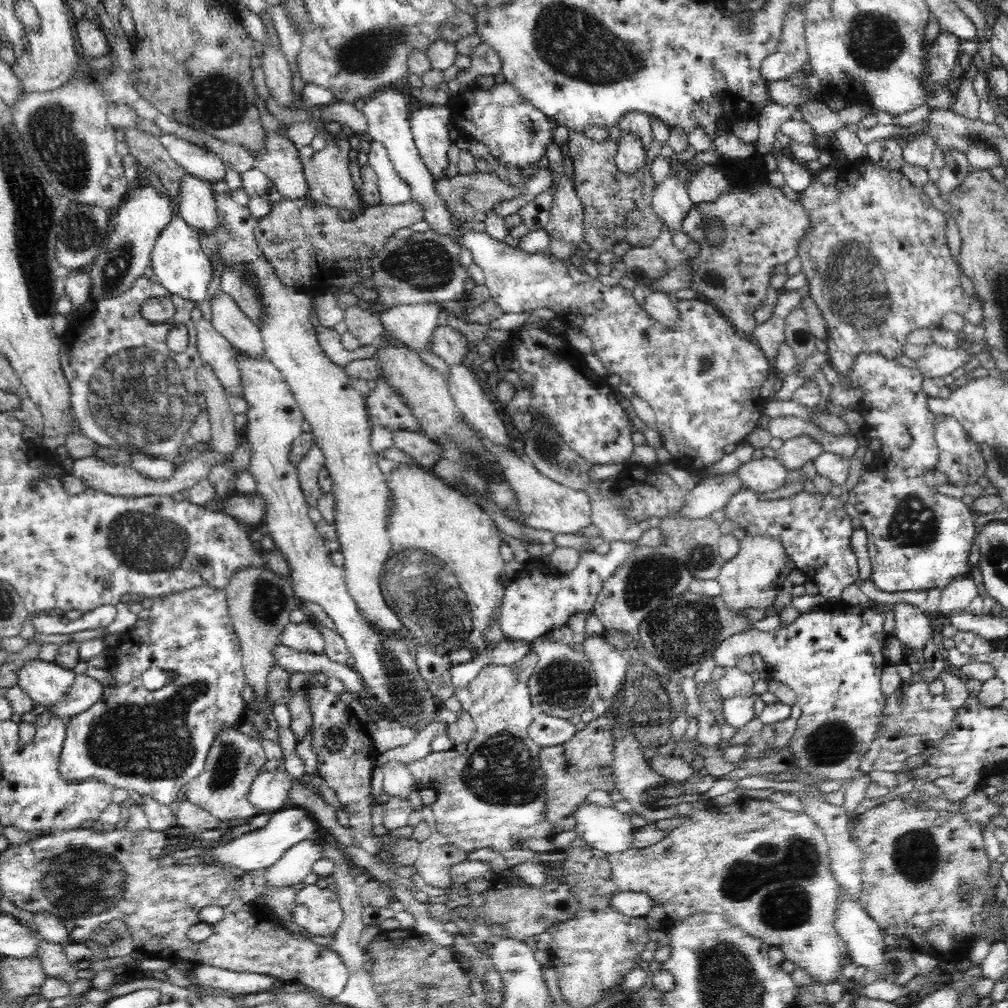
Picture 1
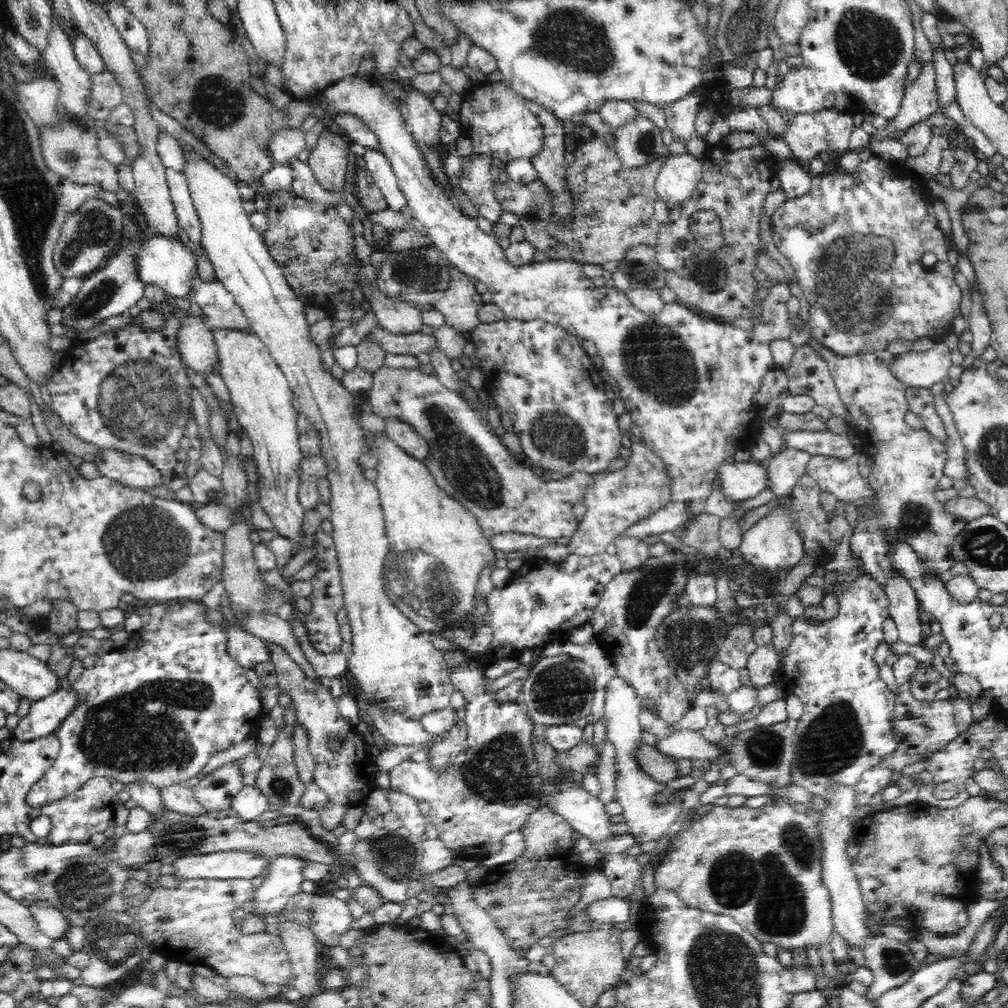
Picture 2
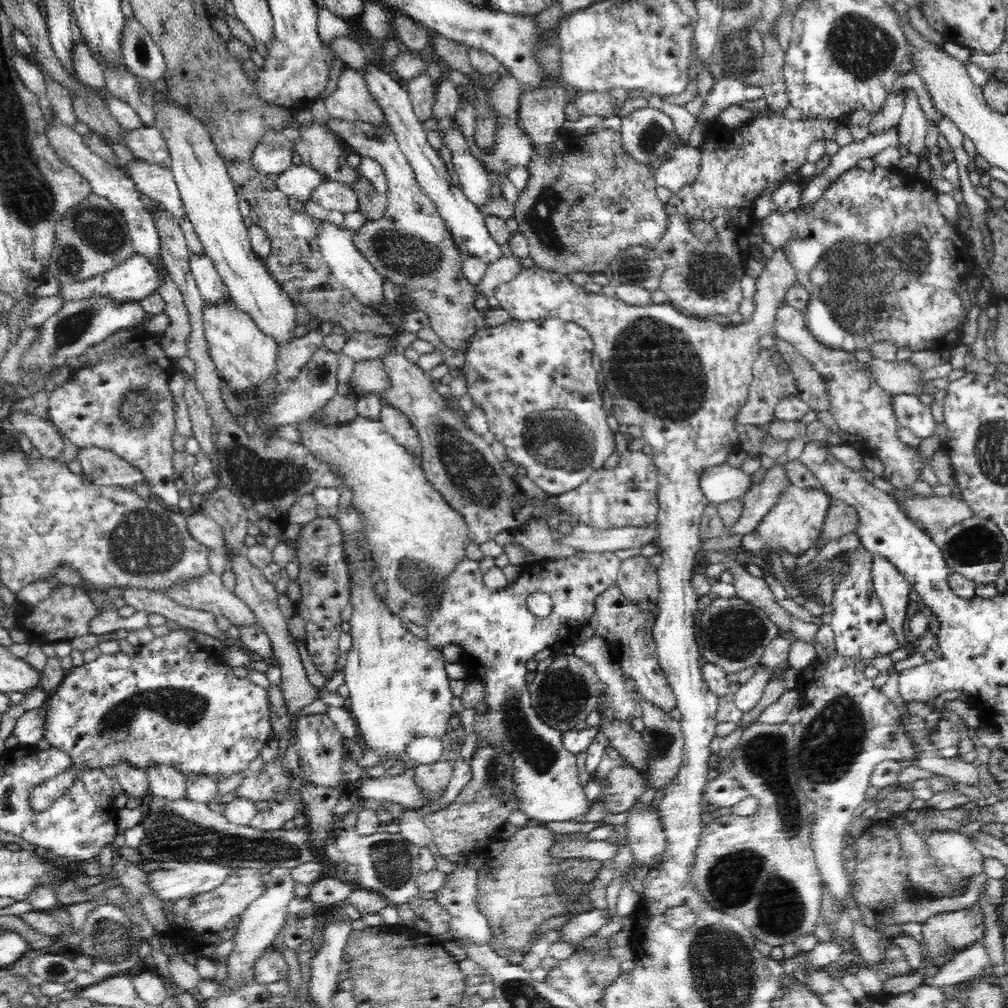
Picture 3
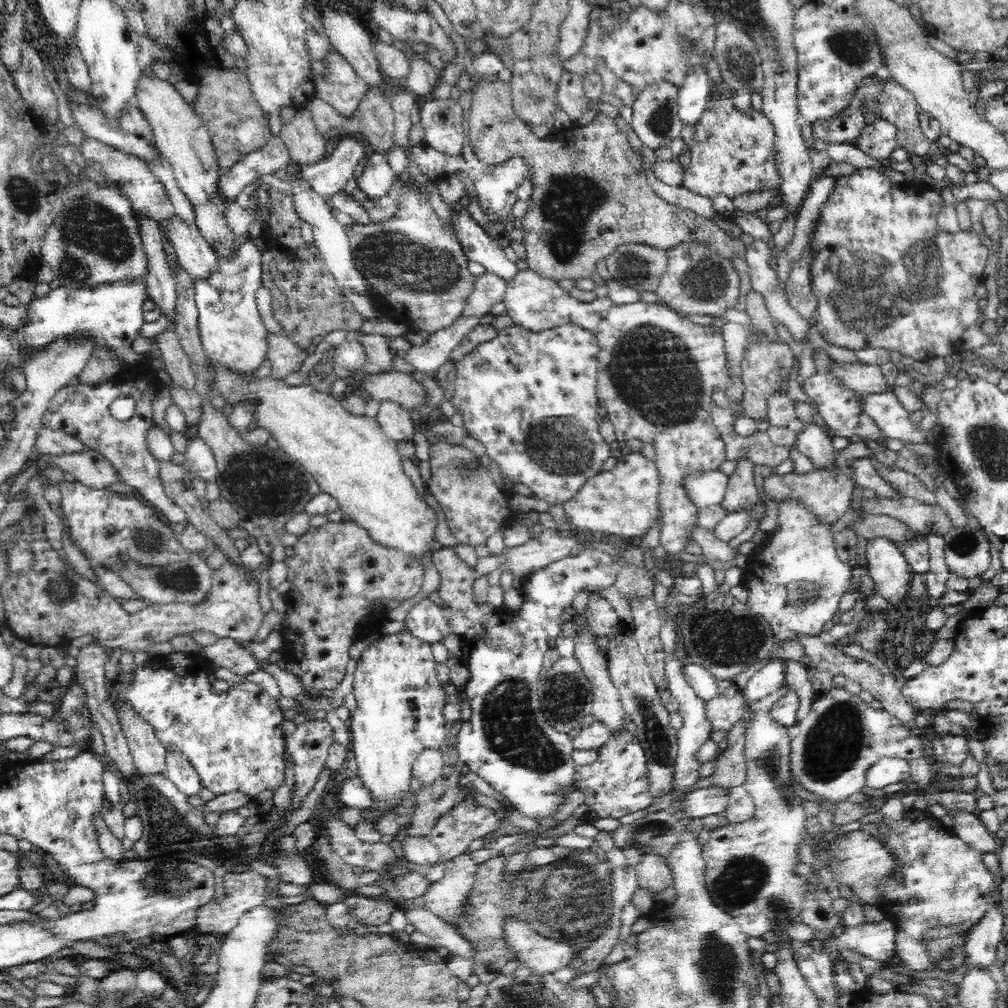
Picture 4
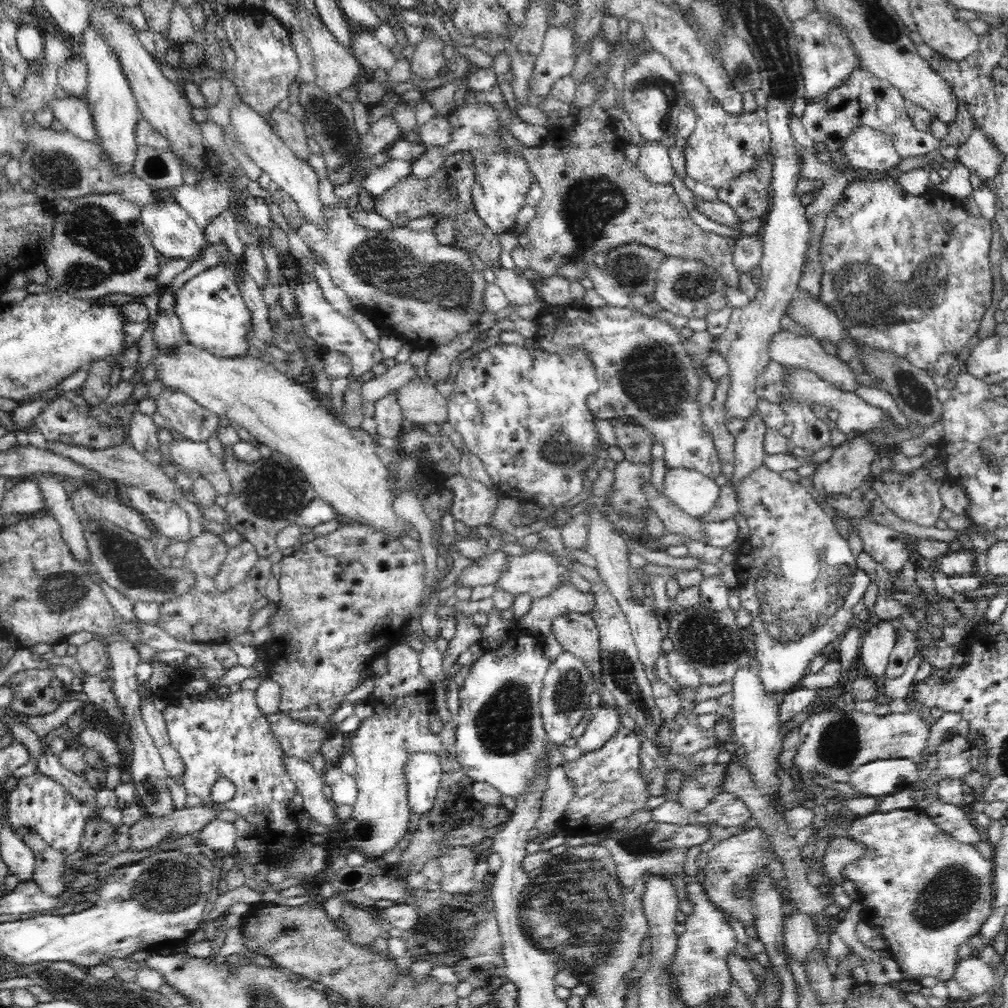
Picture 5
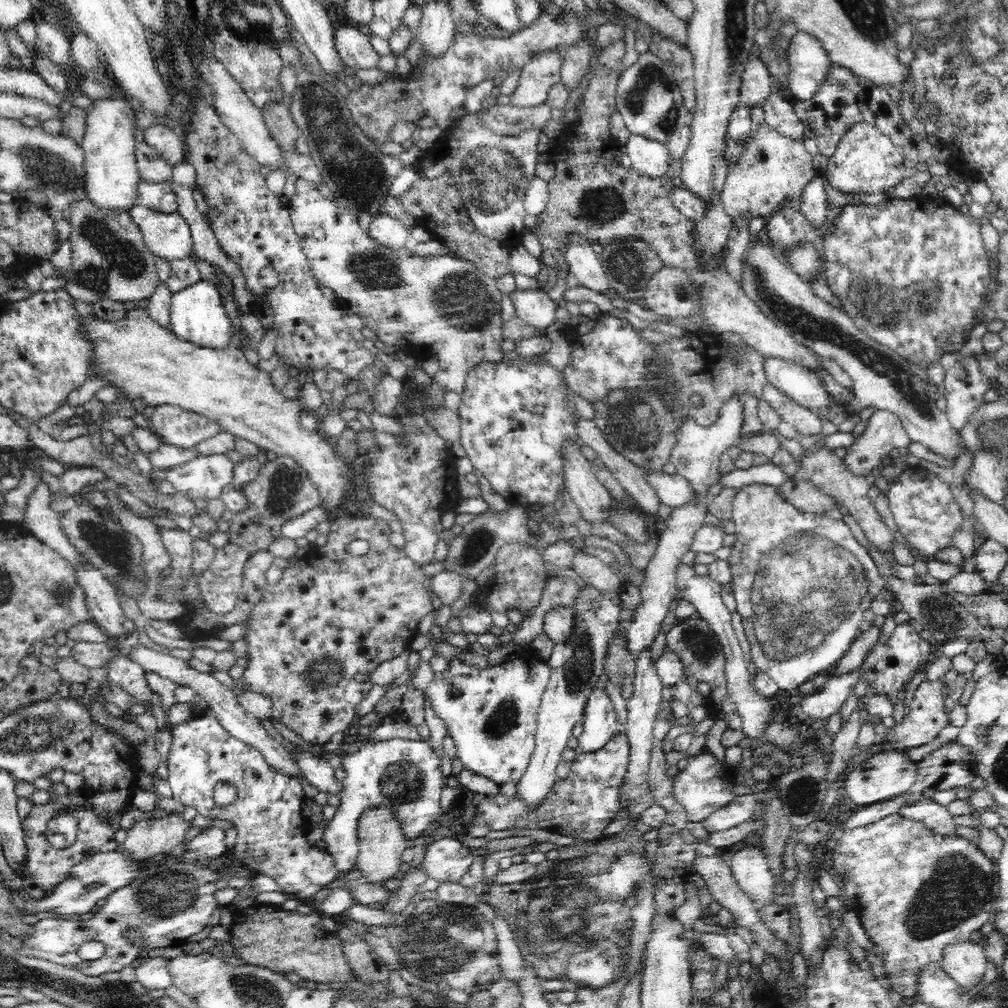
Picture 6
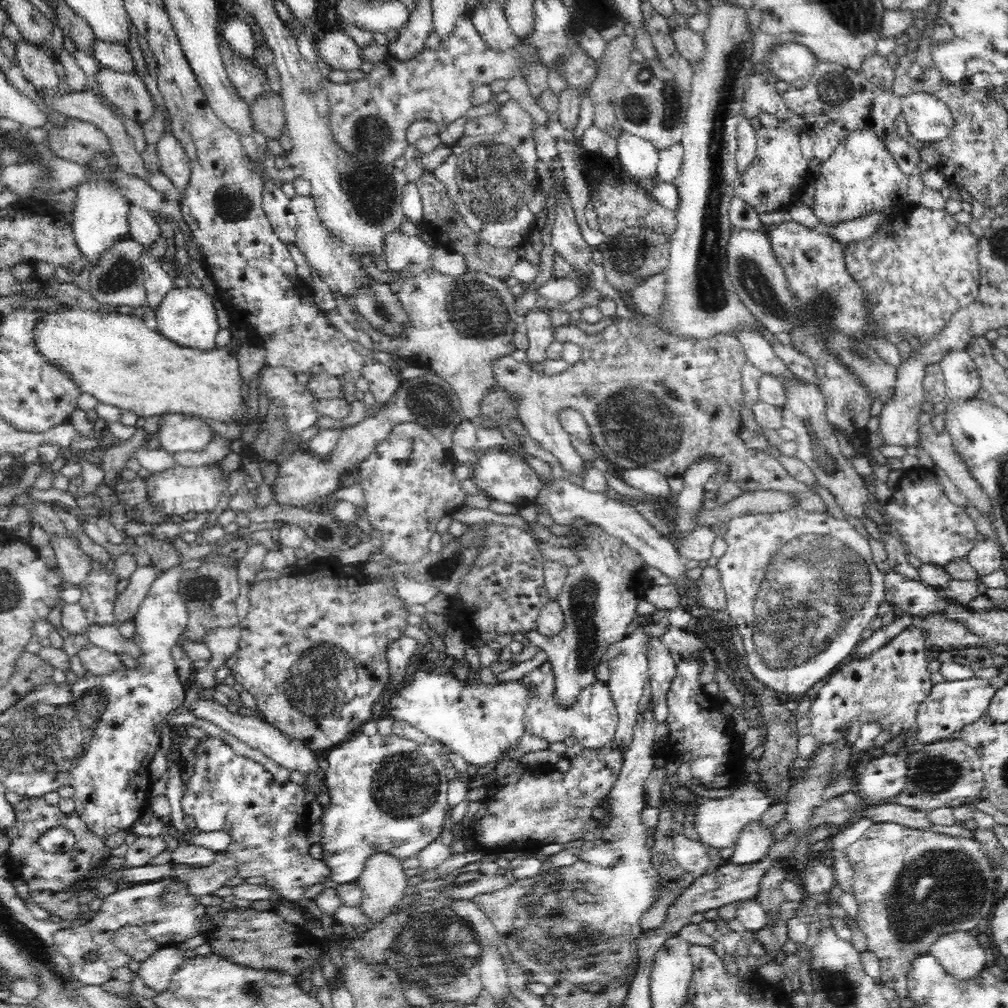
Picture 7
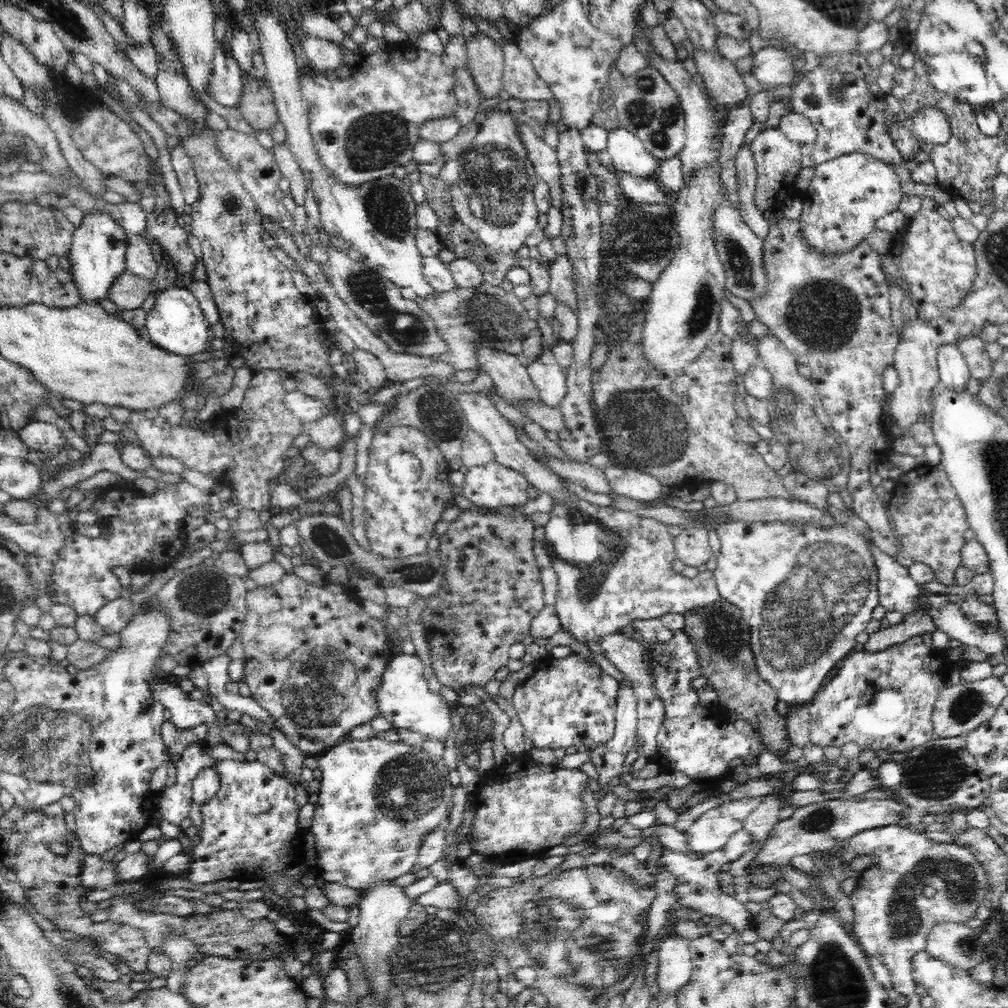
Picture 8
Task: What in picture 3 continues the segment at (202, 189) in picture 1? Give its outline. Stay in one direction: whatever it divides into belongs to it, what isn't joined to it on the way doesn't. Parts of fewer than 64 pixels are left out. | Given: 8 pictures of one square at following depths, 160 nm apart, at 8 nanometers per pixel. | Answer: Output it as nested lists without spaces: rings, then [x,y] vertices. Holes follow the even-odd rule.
[[[134,158],[129,165],[118,164],[118,168],[122,168],[124,172],[127,169],[128,176],[134,181],[138,192],[146,194],[156,206],[172,212],[176,218],[187,217],[186,207],[170,166],[166,168]]]

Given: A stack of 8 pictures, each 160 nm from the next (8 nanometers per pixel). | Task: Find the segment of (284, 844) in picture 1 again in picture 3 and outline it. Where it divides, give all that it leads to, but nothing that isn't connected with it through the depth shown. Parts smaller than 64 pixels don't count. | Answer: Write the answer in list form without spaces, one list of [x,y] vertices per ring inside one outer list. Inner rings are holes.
[[[168,860],[148,873],[148,889],[160,903],[191,901],[204,892],[220,887],[237,868],[210,862],[177,862]]]

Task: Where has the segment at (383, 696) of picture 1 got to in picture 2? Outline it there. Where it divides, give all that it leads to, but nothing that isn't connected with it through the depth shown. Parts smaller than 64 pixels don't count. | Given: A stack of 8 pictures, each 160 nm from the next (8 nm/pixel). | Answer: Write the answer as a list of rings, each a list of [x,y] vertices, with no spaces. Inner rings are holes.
[[[214,329],[214,339],[219,355],[219,374],[227,386],[234,414],[250,437],[253,453],[251,458],[258,469],[259,503],[272,521],[278,535],[300,542],[304,538],[302,519],[304,507],[298,500],[301,482],[298,428],[299,412],[293,406],[293,393],[288,380],[280,371],[268,346],[254,332],[236,329]]]

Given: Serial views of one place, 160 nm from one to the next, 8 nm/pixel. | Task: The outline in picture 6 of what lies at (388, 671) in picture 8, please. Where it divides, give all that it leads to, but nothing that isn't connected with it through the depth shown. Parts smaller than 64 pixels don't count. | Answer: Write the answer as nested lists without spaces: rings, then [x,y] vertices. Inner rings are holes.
[[[524,647],[515,658],[512,657],[486,669],[480,669],[477,665],[468,665],[452,657],[443,671],[433,674],[432,680],[424,688],[426,696],[430,698],[430,704],[434,706],[438,716],[444,720],[448,728],[447,734],[453,738],[463,768],[494,780],[499,785],[519,782],[535,749],[539,706],[549,676],[548,663],[536,658],[529,647]]]

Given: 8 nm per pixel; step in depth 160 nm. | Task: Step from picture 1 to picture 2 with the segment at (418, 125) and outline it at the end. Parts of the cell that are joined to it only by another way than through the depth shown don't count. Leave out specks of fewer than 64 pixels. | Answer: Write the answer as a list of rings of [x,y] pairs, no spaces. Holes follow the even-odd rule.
[[[415,88],[401,106],[402,114],[407,124],[407,130],[420,147],[438,147],[440,130],[442,130],[442,116],[432,105],[432,95],[421,93]]]

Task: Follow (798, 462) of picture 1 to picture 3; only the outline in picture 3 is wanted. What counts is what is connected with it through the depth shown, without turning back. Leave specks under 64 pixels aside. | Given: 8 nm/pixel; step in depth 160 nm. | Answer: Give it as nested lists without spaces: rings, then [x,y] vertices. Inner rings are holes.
[[[778,464],[770,468],[762,482],[752,484],[752,490],[743,496],[743,510],[738,521],[726,534],[740,534],[744,536],[753,533],[758,523],[766,516],[767,512],[776,504],[776,500],[784,493],[788,486],[791,486],[785,464]]]

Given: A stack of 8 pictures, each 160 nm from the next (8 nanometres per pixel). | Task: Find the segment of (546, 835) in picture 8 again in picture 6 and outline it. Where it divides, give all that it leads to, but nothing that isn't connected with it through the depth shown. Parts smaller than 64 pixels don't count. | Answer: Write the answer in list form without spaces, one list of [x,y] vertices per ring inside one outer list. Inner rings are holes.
[[[617,732],[600,750],[596,752],[585,752],[575,755],[571,762],[569,775],[564,780],[556,780],[552,788],[549,789],[548,796],[538,805],[531,808],[523,799],[518,797],[518,793],[512,797],[505,797],[500,793],[496,796],[486,797],[477,806],[476,816],[467,831],[464,832],[469,837],[485,837],[488,832],[502,831],[508,829],[546,829],[560,830],[560,835],[583,839],[588,841],[599,840],[604,829],[616,819],[620,812],[626,810],[620,806],[620,788],[624,784],[624,776],[628,770],[630,758],[630,743],[626,733]]]

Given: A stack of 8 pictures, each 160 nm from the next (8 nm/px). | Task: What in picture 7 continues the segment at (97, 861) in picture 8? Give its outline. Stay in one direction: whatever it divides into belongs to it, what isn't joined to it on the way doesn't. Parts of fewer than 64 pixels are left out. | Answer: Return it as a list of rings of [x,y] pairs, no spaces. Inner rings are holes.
[[[208,734],[203,739],[198,739],[198,748],[194,750],[194,774],[189,783],[184,785],[182,792],[182,812],[196,819],[197,828],[201,832],[225,831],[232,838],[232,843],[224,852],[217,852],[213,861],[201,867],[184,867],[180,864],[164,864],[164,866],[140,866],[138,868],[111,870],[110,873],[102,873],[102,860],[97,868],[97,878],[109,876],[113,882],[128,884],[158,883],[160,880],[176,880],[188,888],[190,896],[213,895],[213,892],[224,887],[227,880],[240,877],[242,879],[260,877],[265,880],[272,891],[276,891],[288,901],[296,902],[304,899],[304,893],[315,884],[326,883],[331,880],[332,872],[323,860],[314,860],[310,856],[310,842],[307,840],[309,833],[309,820],[307,817],[306,792],[304,787],[290,779],[285,782],[276,782],[266,768],[258,762],[246,756],[236,754],[230,744],[220,737],[212,737]]]

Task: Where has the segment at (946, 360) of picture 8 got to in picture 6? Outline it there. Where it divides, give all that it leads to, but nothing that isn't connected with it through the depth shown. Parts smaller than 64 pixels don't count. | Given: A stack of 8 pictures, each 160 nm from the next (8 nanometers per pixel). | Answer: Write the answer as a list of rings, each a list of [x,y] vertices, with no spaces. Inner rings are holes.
[[[974,355],[966,356],[954,368],[946,371],[942,396],[948,401],[945,414],[956,432],[959,433],[971,415],[986,403],[984,396],[990,388],[990,380],[982,374]]]

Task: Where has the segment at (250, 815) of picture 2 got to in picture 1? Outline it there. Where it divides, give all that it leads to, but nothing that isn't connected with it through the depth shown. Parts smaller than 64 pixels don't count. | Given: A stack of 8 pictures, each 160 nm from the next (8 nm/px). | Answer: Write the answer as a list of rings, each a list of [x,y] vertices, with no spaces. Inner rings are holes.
[[[285,768],[262,771],[252,782],[248,790],[248,803],[257,810],[274,813],[285,809],[288,805],[286,794],[290,794],[292,786],[297,782]]]

